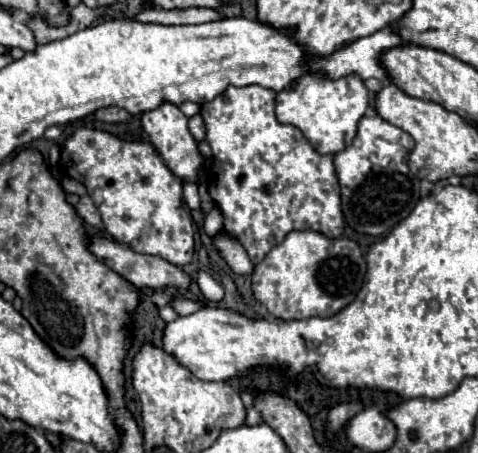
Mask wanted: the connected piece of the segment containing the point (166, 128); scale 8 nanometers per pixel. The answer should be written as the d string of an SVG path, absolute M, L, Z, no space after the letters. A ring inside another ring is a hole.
M166 102L166 106L158 106L158 110L150 110L150 112L142 114L142 126L148 132L150 142L158 150L164 164L172 170L172 174L178 176L182 182L198 182L204 160L198 150L198 142L194 140L194 136L188 130L188 118L180 112L180 108L170 106L170 102Z

